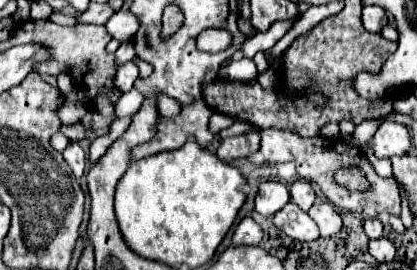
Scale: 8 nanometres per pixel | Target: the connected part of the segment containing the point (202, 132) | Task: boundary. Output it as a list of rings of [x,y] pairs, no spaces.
[[[199,98],[191,104],[183,104],[181,112],[175,118],[159,118],[157,134],[147,144],[141,144],[131,150],[131,162],[165,150],[181,148],[187,136],[195,136],[197,142],[207,148],[207,144],[213,140],[213,134],[207,126],[211,114],[211,108],[207,108],[207,104],[203,104],[203,100]]]

